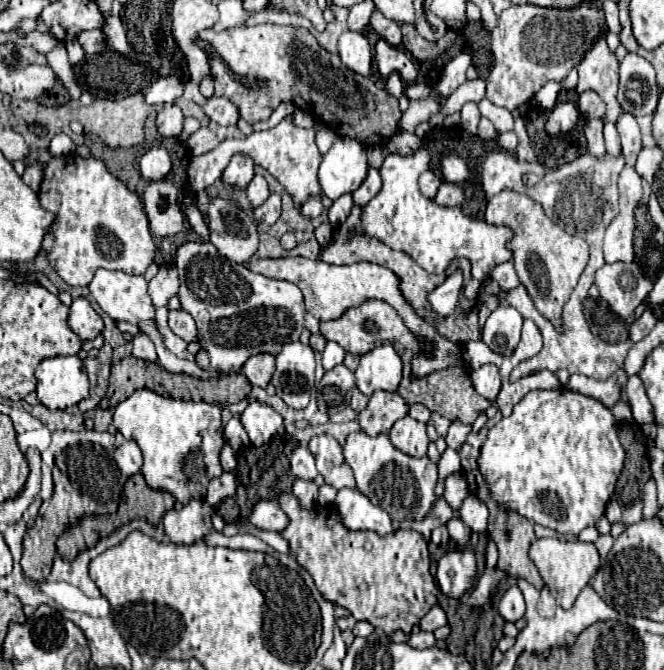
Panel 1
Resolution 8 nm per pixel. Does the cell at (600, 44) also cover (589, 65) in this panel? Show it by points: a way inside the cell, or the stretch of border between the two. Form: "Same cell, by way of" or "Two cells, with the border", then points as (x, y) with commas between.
Same cell, by way of (594, 55)

